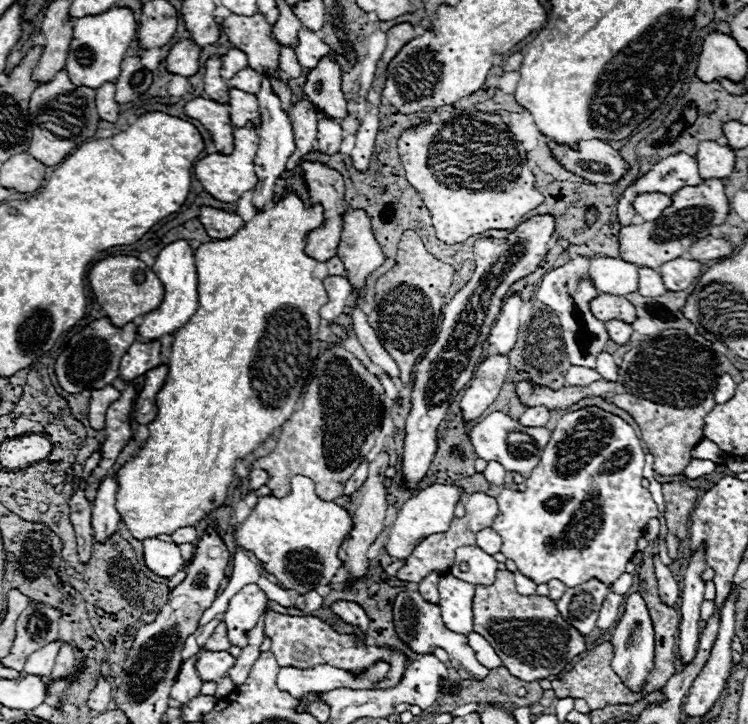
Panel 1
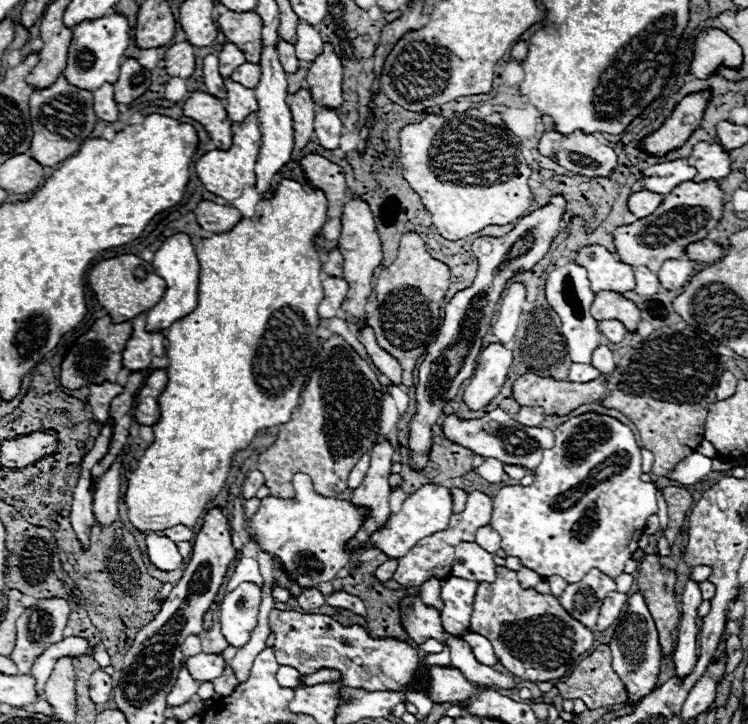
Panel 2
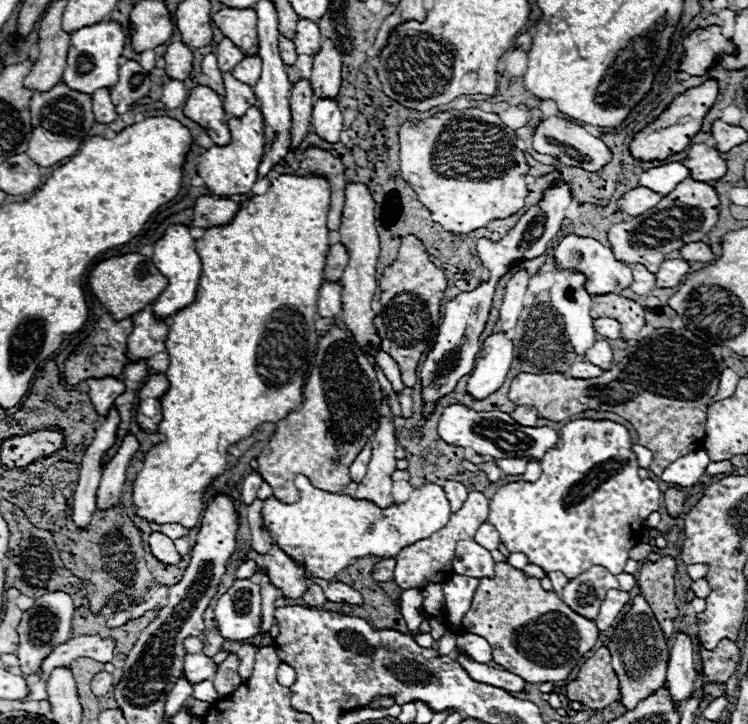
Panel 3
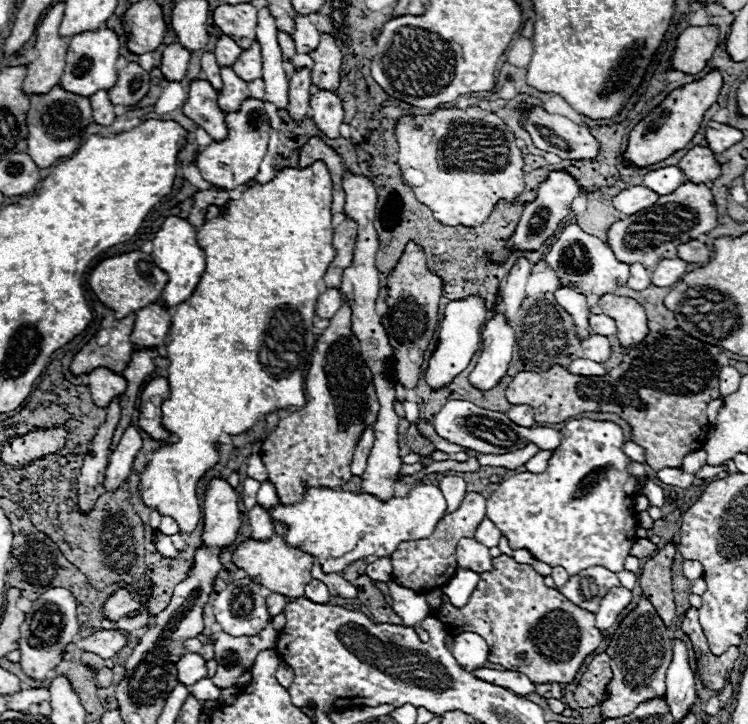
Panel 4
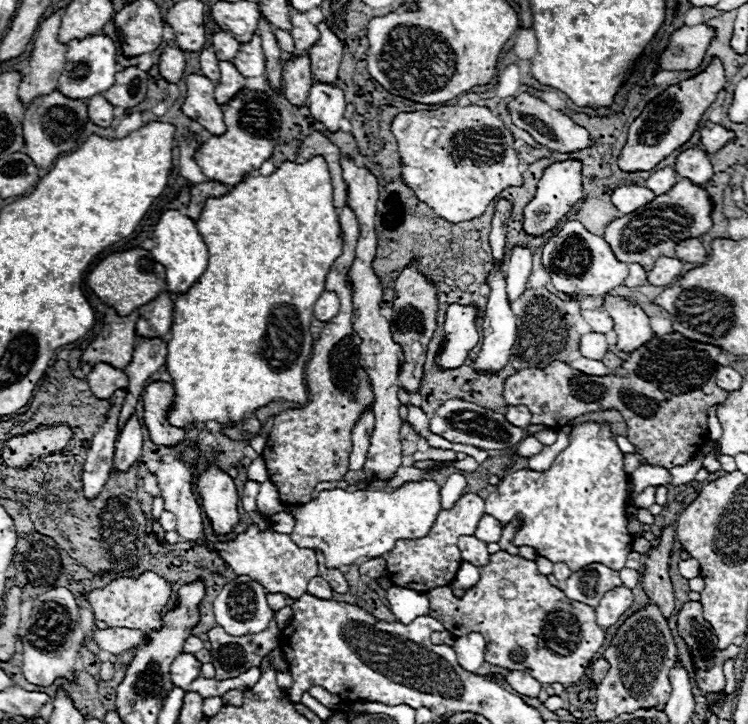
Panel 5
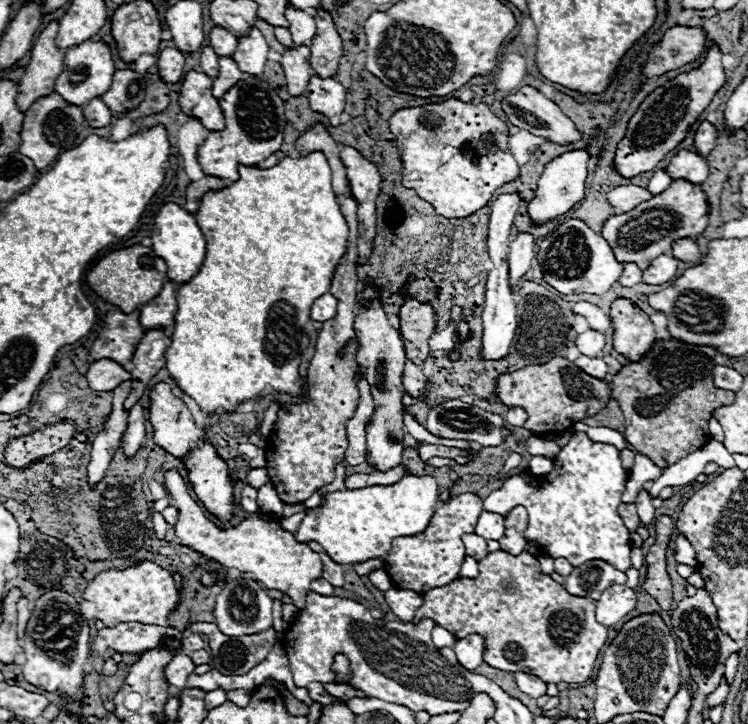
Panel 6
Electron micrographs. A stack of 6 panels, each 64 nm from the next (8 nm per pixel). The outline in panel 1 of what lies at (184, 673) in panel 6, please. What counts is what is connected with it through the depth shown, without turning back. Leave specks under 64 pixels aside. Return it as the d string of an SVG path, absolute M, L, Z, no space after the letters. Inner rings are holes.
M200 652L196 662L196 672L204 682L218 682L232 666L236 658L228 652Z

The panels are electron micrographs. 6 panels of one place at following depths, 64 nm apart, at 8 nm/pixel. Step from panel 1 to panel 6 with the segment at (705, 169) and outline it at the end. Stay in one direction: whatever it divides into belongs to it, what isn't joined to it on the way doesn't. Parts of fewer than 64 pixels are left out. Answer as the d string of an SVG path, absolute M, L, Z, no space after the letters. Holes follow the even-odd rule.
M680 150L676 156L672 156L670 164L664 170L668 172L668 176L672 176L672 180L684 178L690 184L702 184L702 180L706 180L708 176L708 164L704 156L690 150Z

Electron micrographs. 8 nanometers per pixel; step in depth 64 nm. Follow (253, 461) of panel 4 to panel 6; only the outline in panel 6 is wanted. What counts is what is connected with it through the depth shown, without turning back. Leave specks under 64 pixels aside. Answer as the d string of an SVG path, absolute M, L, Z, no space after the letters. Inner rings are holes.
M252 468L246 476L246 484L250 484L252 488L260 488L262 484L268 482L268 474L266 468Z

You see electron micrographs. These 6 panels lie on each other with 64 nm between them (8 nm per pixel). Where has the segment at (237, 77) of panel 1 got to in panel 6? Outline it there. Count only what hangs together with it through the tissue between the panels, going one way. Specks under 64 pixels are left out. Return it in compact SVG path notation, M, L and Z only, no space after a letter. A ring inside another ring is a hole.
M252 26L248 36L238 38L238 48L234 52L234 60L242 72L258 76L264 70L268 52L270 52L270 46L268 46L264 34L256 26Z

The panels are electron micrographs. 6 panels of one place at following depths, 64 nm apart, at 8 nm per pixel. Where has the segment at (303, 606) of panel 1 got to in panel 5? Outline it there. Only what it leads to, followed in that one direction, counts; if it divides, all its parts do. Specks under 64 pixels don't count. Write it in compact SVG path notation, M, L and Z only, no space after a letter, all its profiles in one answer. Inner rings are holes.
M316 576L314 580L310 580L308 584L308 592L312 596L320 596L320 598L332 598L332 588L326 580L322 580L320 576Z

